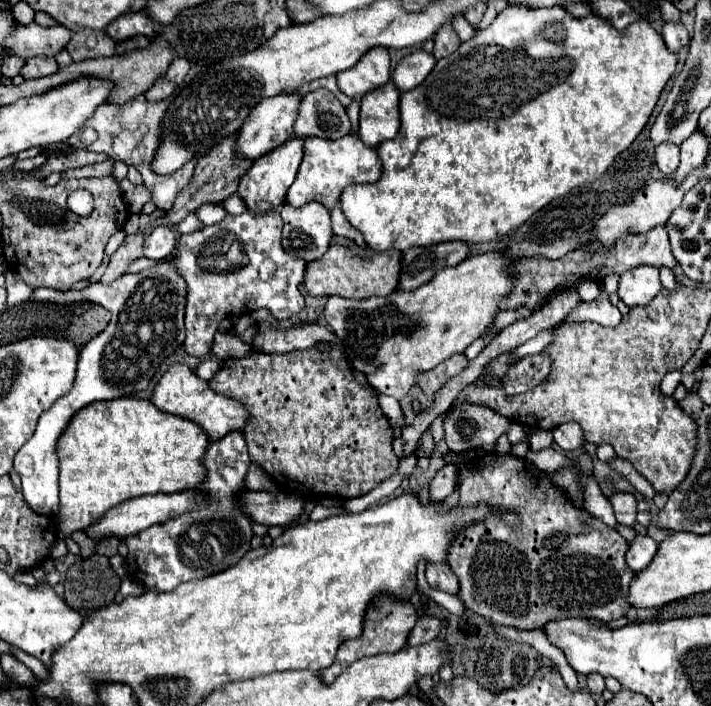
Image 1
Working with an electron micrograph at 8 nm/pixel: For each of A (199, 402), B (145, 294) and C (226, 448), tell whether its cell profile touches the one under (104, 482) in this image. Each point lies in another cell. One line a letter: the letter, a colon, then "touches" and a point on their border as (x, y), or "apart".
A: touches (183, 417)
B: touches (62, 435)
C: touches (205, 465)

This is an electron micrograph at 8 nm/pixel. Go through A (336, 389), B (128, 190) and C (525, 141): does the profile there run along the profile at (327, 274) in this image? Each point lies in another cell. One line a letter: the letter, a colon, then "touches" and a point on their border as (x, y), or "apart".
A: apart
B: apart
C: touches (384, 249)

